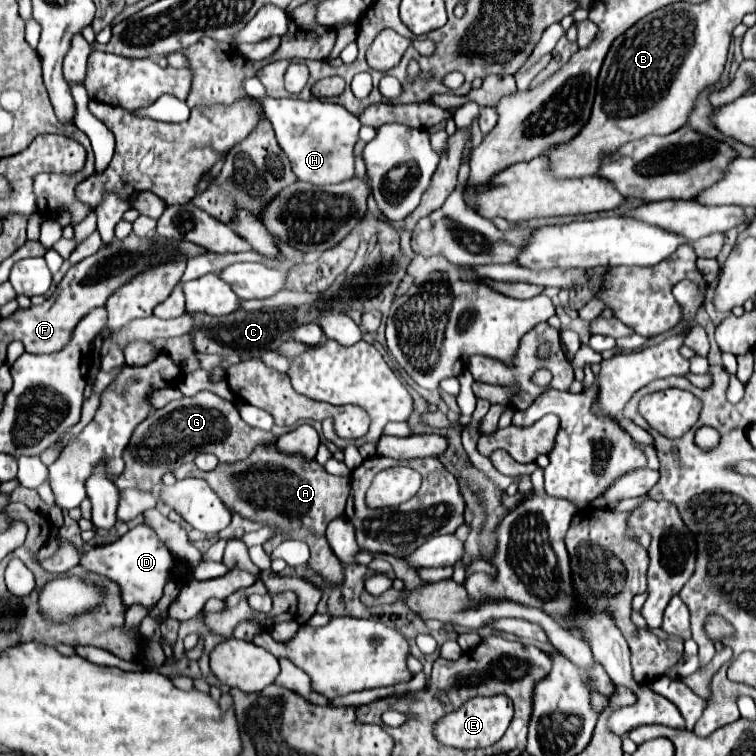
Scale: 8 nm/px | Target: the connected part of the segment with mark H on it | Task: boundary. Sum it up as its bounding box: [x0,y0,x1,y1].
[263,98,361,186]

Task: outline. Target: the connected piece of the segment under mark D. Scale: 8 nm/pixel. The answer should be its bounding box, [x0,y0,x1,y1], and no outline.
[81,526,185,608]

